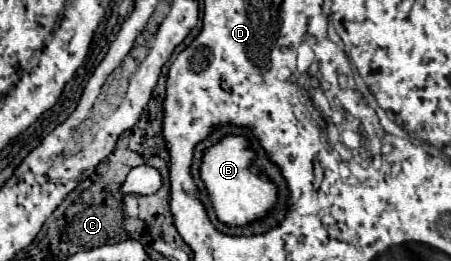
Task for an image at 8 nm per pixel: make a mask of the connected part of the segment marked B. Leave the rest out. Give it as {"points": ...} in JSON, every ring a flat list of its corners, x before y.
{"points":[[226,134,204,150,200,180,206,186,218,222,226,226,250,226,276,210,278,186,264,172,254,172,250,168,254,156,256,152,252,150,248,136,242,134]]}

